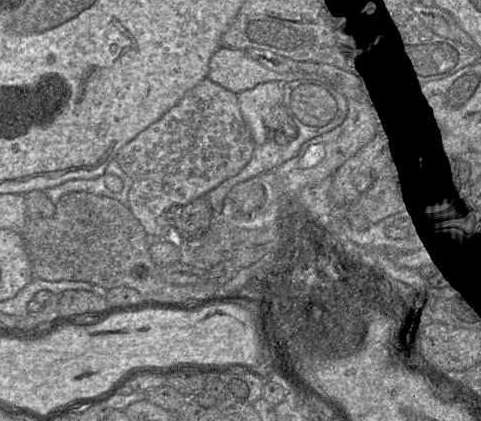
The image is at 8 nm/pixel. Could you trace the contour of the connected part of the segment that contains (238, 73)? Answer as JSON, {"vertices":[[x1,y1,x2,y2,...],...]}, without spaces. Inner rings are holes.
{"vertices":[[220,47,210,59,207,78,239,94,261,83,290,82,307,75,304,72,277,73,250,58,244,50]]}

